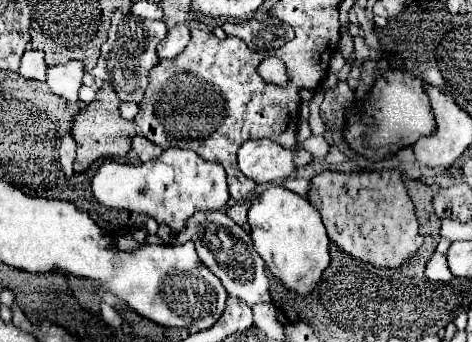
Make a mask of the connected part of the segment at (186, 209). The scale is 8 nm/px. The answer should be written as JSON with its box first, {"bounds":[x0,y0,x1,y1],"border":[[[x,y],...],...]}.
{"bounds":[92,149,230,233],"border":[[[166,149],[160,159],[142,165],[122,165],[108,161],[92,179],[92,195],[98,203],[118,209],[134,211],[152,217],[158,225],[168,225],[172,233],[180,233],[186,221],[196,211],[218,211],[230,199],[226,185],[226,171],[220,163],[204,161],[188,149]]]}

